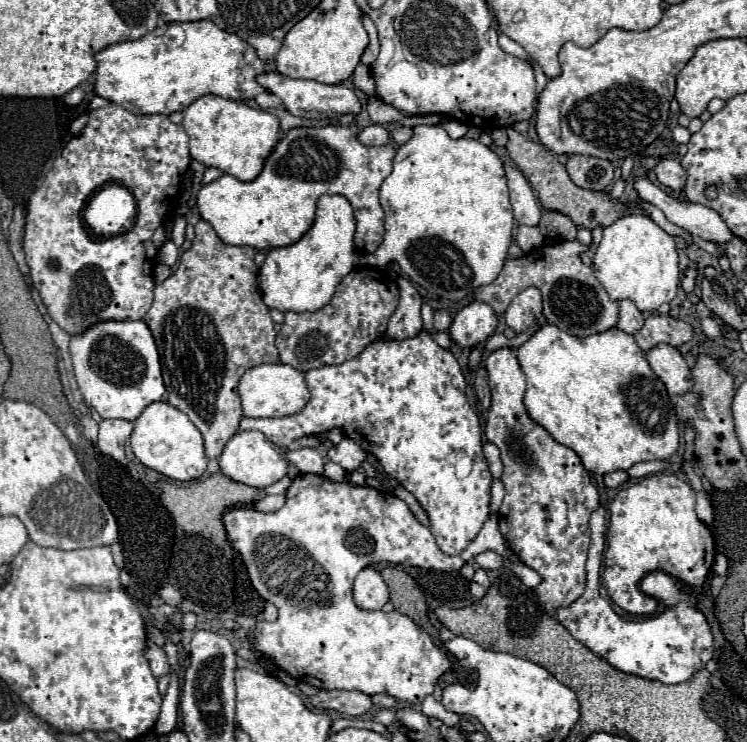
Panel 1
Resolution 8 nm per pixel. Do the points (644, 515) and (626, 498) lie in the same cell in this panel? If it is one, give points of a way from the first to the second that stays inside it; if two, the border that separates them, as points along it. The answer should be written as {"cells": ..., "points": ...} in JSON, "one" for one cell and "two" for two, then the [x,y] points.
{"cells":"one","points":[[635,509]]}

